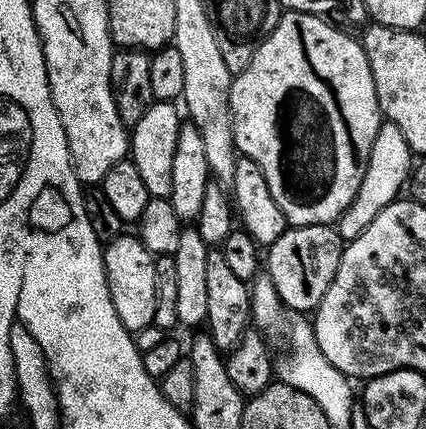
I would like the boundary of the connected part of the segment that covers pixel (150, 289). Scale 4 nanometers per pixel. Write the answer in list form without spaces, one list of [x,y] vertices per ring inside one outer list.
[[[134,234],[117,236],[111,244],[105,245],[102,253],[108,290],[112,306],[116,306],[116,318],[131,334],[144,330],[154,323],[156,314],[156,266],[155,253],[149,252]]]

